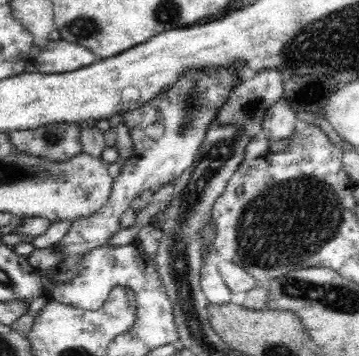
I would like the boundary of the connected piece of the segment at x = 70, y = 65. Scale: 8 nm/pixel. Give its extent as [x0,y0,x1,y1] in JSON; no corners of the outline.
[32,40,97,72]

